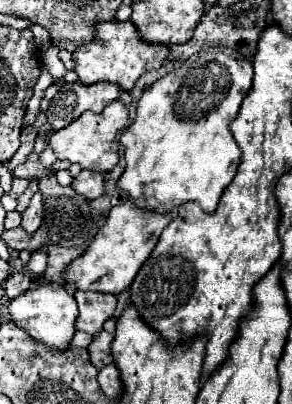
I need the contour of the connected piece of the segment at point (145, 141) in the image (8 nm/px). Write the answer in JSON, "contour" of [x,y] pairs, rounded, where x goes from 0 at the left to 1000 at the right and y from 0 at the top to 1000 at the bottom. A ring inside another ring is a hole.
{"contour":[[[723,116],[668,131],[627,151],[613,171],[490,225],[462,300],[414,329],[435,413],[408,443],[408,463],[442,478],[469,512],[572,527],[634,498],[675,498],[695,522],[736,522],[764,468],[798,448],[825,399],[825,369],[798,344],[784,309],[812,290],[818,265],[860,220],[860,200],[866,161],[832,131],[791,116]]]}

